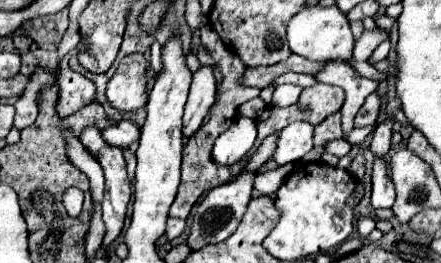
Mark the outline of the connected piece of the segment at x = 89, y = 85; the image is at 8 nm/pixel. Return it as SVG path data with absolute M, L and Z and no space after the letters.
M64 62L58 72L58 84L60 84L60 104L58 114L68 116L78 112L82 106L96 100L96 84L82 76L80 72L74 72Z

